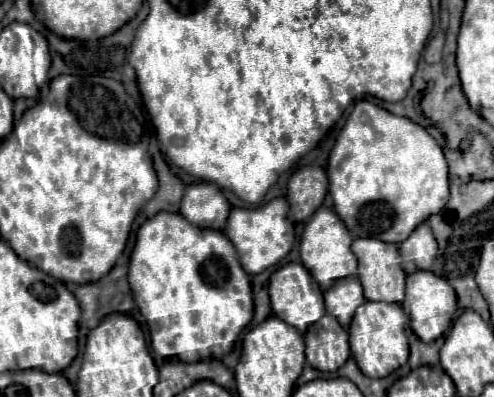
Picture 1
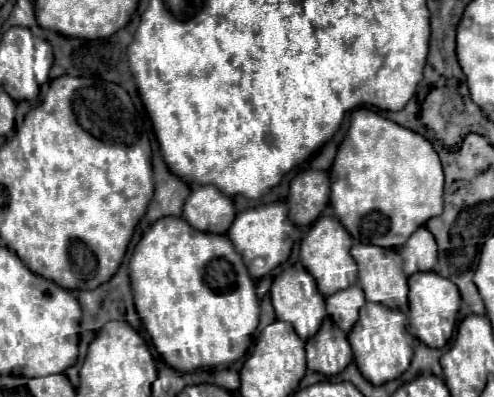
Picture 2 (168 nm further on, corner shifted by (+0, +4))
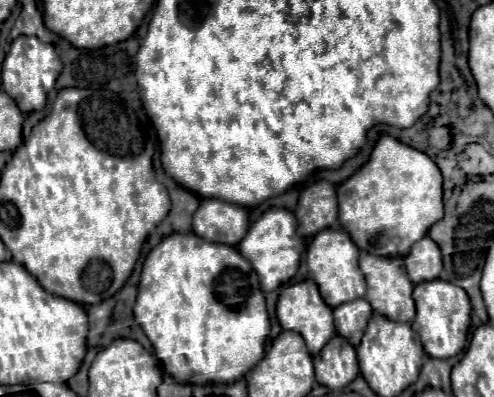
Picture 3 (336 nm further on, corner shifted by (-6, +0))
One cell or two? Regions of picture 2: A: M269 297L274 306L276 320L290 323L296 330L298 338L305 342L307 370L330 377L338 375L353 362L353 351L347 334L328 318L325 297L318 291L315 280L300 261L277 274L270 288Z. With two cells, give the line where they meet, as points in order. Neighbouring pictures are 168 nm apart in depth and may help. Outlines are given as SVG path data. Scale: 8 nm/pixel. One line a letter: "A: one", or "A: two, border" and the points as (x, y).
A: two, border (327, 318), (321, 323), (313, 337), (304, 341)

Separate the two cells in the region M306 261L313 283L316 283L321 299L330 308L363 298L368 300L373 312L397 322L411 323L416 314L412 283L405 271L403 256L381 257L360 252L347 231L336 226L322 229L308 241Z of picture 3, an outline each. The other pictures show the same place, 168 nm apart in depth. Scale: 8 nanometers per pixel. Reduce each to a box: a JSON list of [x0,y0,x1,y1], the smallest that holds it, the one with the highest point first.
[[306,226,367,308],[359,252,416,323]]

